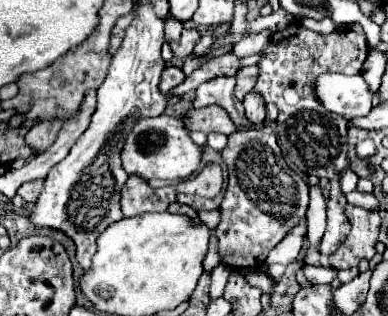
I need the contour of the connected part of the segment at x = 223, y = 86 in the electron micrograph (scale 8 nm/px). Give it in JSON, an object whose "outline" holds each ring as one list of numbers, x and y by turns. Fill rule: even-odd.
{"outline":[[214,77,212,81,202,83,196,89,194,107,198,109,198,107,206,107,206,105,218,105,230,115,230,119,236,127,248,123,242,103,234,97,234,85,236,85,234,77]]}

